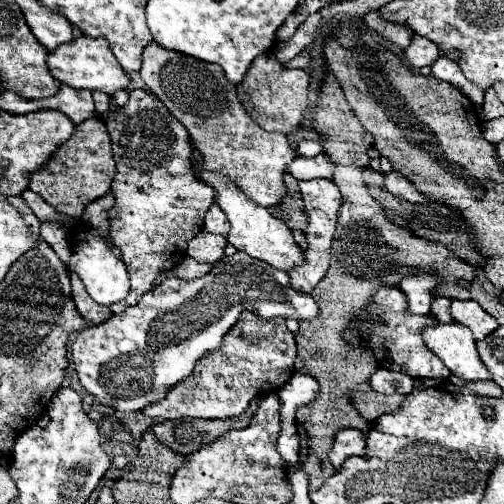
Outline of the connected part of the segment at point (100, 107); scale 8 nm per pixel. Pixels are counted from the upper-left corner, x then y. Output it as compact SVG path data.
M94 90L92 94L94 94L94 102L96 102L96 110L98 110L98 114L108 112L108 110L110 110L110 96L106 96L106 94L100 92L100 90Z

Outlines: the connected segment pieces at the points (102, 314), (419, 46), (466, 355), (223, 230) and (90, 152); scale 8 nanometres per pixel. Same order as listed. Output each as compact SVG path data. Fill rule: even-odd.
M72 276L72 300L76 304L76 310L82 314L82 318L88 324L102 324L106 322L112 312L108 312L108 306L98 306L84 290L84 284L78 282L76 276Z
M414 36L412 44L406 48L406 58L416 68L430 66L434 62L434 58L438 58L438 54L442 54L440 48L424 36Z
M458 322L438 324L434 328L426 328L422 338L454 376L464 382L490 380L490 372L478 356L476 340L466 326Z
M214 204L206 218L204 218L204 230L212 232L212 234L220 234L220 236L228 236L230 232L230 224L226 220L226 214L222 214L222 210L218 208L218 204Z
M88 118L86 122L76 126L70 140L62 142L44 166L40 166L36 172L30 174L28 188L40 194L58 214L80 218L82 208L86 208L90 202L110 192L114 174L116 174L116 166L114 166L110 136L106 132L106 126L102 120Z

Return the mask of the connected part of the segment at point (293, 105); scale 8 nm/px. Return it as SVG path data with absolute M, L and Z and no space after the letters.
M262 54L250 66L244 82L238 86L238 98L250 112L252 120L264 130L278 130L290 134L300 128L300 122L308 110L308 74L304 70L286 70L274 54Z

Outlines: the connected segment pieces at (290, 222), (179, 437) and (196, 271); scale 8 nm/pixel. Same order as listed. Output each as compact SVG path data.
M286 172L284 174L284 184L286 184L286 194L282 198L282 202L278 204L278 208L270 208L270 212L282 220L288 228L292 230L304 230L308 224L306 212L304 212L304 202L298 190L298 182Z
M260 398L252 400L248 410L240 416L234 416L234 418L226 418L226 420L198 420L198 418L164 420L164 422L154 424L152 432L170 450L174 450L178 454L192 454L200 446L214 442L226 430L246 428L252 420L252 414L256 412L258 400Z
M184 258L182 264L178 264L174 270L174 276L176 278L182 278L182 280L194 280L194 278L202 278L208 274L208 270L212 268L212 264L200 264L200 262L194 262L192 258Z

